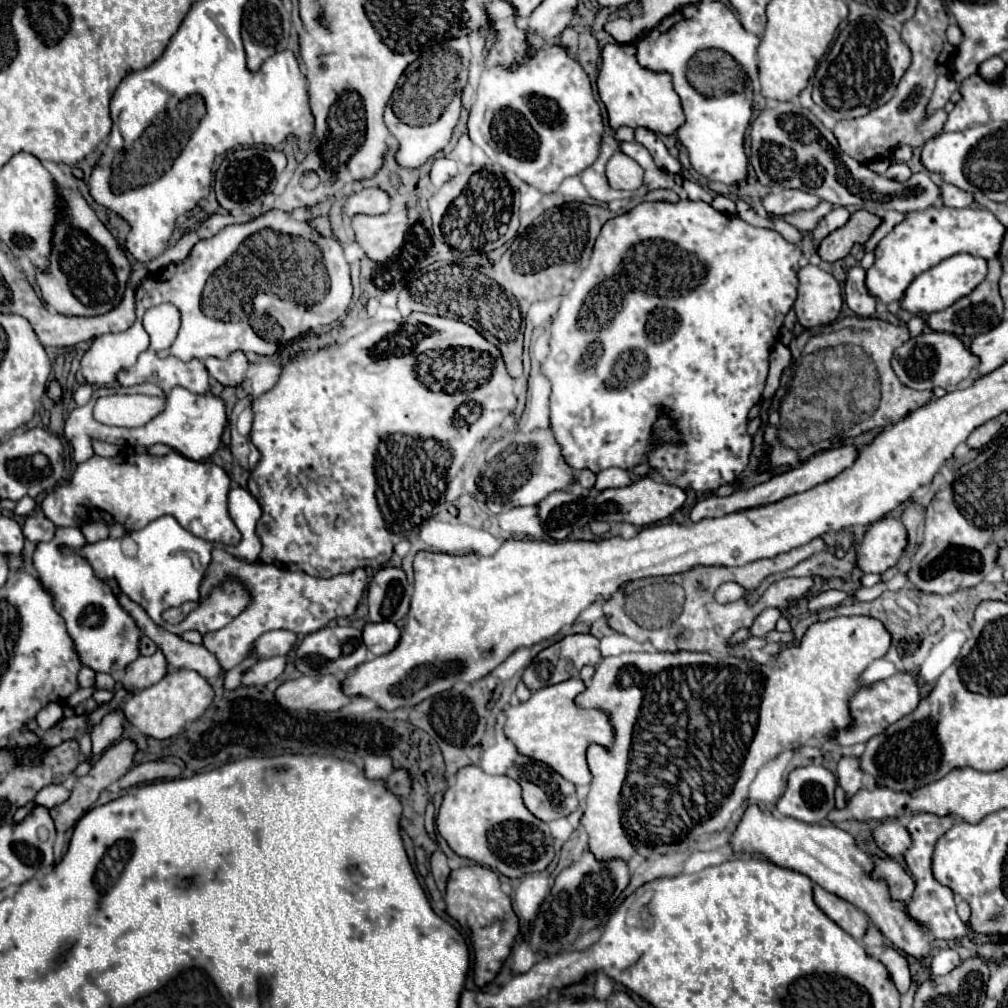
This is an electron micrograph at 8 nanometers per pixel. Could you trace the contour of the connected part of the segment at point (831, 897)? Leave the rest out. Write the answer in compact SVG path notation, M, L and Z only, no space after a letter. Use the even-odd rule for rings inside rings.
M813 886L815 892L815 902L817 906L835 922L839 924L847 934L851 934L855 940L861 940L863 934L869 928L869 918L861 910L857 910L853 904L847 900L823 890L821 886Z

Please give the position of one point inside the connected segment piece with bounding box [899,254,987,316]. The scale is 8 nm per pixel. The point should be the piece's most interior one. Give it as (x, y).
(936, 289)

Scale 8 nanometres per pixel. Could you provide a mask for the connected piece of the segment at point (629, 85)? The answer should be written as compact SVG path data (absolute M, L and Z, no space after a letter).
M633 44L603 46L597 86L599 86L599 96L607 106L609 124L613 130L617 130L619 126L631 126L631 128L643 126L653 132L671 136L677 134L677 130L685 122L681 100L673 90L671 76L667 72L653 72L639 66Z

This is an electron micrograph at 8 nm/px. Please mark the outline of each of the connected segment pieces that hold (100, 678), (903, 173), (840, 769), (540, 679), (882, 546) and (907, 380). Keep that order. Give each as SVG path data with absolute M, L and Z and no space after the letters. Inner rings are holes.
M97 674L93 688L97 688L97 690L113 690L115 688L115 680L113 680L111 674Z
M893 162L891 166L889 166L889 170L885 172L885 176L887 178L891 178L891 180L899 180L899 182L905 182L905 180L909 180L909 168L907 168L907 164L899 164L899 162Z
M843 756L837 764L837 782L845 790L847 796L855 794L863 786L863 770L859 764L859 758L855 756Z
M573 634L573 636L567 636L563 638L561 642L545 648L543 652L537 654L537 658L533 660L533 664L523 672L523 682L525 686L535 692L535 690L541 690L545 686L551 686L551 684L559 684L563 680L569 680L569 678L575 678L579 676L579 670L585 666L585 664L597 664L601 660L601 652L599 652L599 640L591 634Z
M881 518L869 526L857 546L857 566L863 572L885 572L895 566L907 544L907 530L895 518Z
M929 332L917 338L911 338L903 346L899 346L893 354L891 364L895 374L905 386L915 390L933 390L935 386L947 388L967 380L975 370L975 366L979 364L979 360L963 346L963 342L957 336L947 332Z

